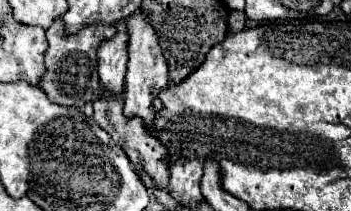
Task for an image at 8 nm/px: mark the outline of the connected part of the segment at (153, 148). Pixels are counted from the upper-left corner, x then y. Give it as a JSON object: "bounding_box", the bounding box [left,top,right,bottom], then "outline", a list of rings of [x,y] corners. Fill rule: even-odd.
{"bounding_box":[93,95,169,191],"outline":[[[123,95],[121,97],[101,97],[97,103],[93,103],[93,107],[95,107],[93,121],[113,137],[113,141],[127,153],[129,161],[133,163],[133,167],[137,171],[145,171],[151,177],[155,189],[169,191],[169,157],[165,157],[165,153],[169,153],[169,151],[165,149],[165,145],[161,145],[157,141],[157,137],[145,135],[145,129],[141,127],[139,119],[127,119],[125,121],[123,99],[125,99]]]}

